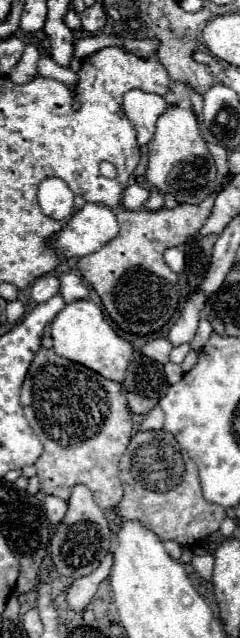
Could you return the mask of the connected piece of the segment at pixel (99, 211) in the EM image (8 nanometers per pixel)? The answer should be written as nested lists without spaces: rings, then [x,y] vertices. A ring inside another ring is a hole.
[[[88,202],[70,218],[68,224],[64,224],[62,232],[50,240],[50,246],[66,258],[86,256],[100,250],[116,234],[116,214],[106,206]]]

